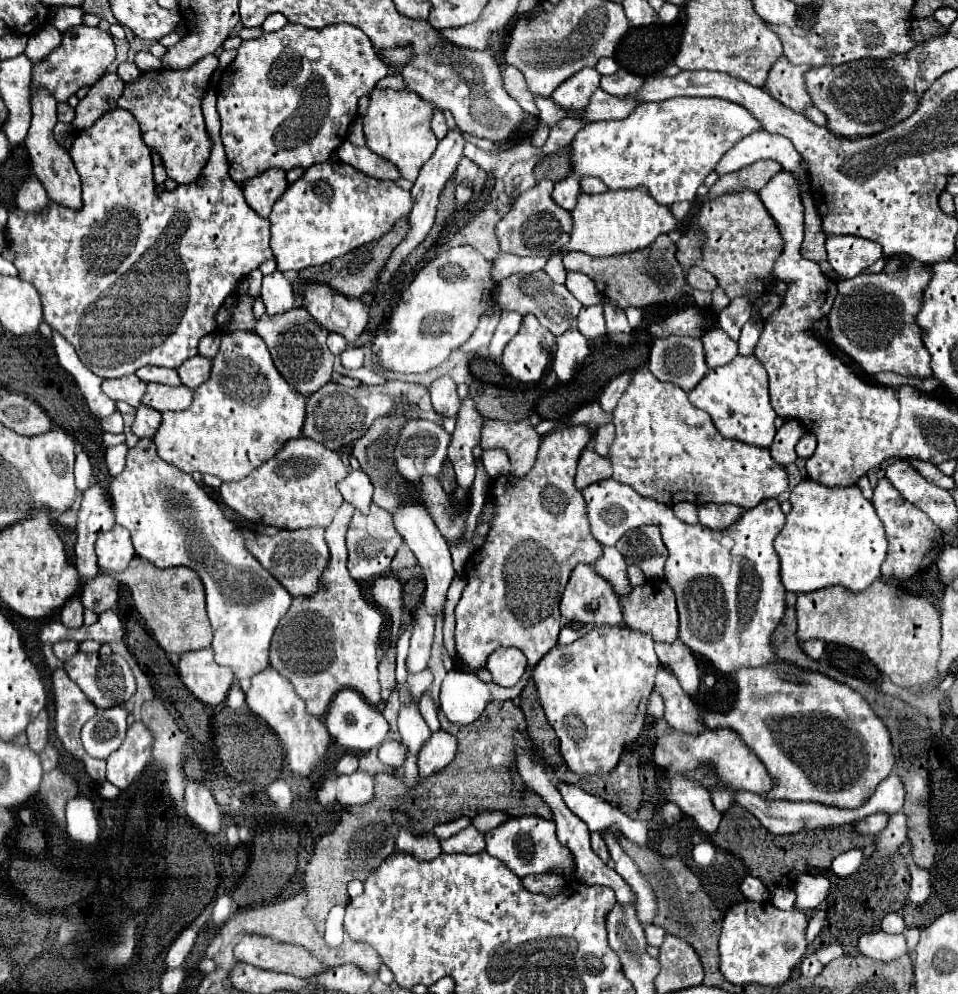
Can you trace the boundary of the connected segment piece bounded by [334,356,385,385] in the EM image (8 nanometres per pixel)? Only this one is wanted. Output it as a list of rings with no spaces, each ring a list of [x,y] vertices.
[[[336,356],[336,362],[334,362],[334,370],[340,372],[340,374],[360,380],[362,383],[367,385],[382,385],[385,383],[381,374],[376,373],[375,371],[361,367],[357,370],[346,370],[340,366],[340,360]]]

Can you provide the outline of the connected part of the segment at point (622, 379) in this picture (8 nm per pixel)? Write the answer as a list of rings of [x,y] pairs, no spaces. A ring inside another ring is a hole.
[[[624,372],[624,374],[616,376],[614,380],[610,380],[610,384],[604,388],[604,392],[602,392],[602,396],[600,396],[600,406],[602,406],[602,410],[606,410],[606,412],[610,412],[610,414],[616,410],[616,404],[618,404],[618,400],[620,400],[622,392],[626,390],[630,376],[632,376],[632,372]]]

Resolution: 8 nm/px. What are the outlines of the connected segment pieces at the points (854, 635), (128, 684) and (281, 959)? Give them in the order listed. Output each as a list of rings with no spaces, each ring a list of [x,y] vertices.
[[[880,578],[860,594],[852,594],[844,586],[828,586],[828,590],[816,590],[816,594],[798,594],[796,620],[796,638],[800,642],[824,640],[864,652],[896,686],[914,688],[938,676],[940,612],[926,598],[904,592]]]
[[[78,652],[70,660],[64,662],[64,668],[68,676],[80,686],[80,690],[86,694],[86,698],[96,706],[96,708],[112,708],[128,702],[132,694],[136,692],[136,680],[134,674],[128,666],[128,662],[120,654],[84,654]]]
[[[244,936],[234,948],[234,956],[260,970],[280,970],[296,974],[298,978],[310,978],[326,970],[326,966],[302,946],[280,944],[268,936]]]

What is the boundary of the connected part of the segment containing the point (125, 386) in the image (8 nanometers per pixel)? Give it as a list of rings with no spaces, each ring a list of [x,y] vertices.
[[[128,374],[124,378],[108,378],[102,382],[102,390],[112,400],[126,400],[130,406],[138,408],[146,390],[146,382],[140,382],[136,374]]]

